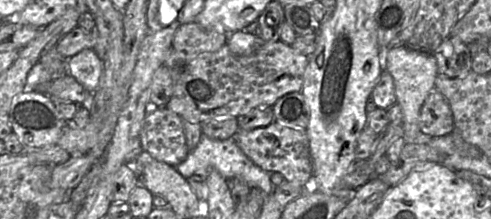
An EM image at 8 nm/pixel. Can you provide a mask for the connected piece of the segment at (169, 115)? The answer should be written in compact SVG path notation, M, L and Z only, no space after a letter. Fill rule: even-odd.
M166 106L151 108L141 129L141 148L158 161L174 167L181 164L190 152L187 146L183 119Z

